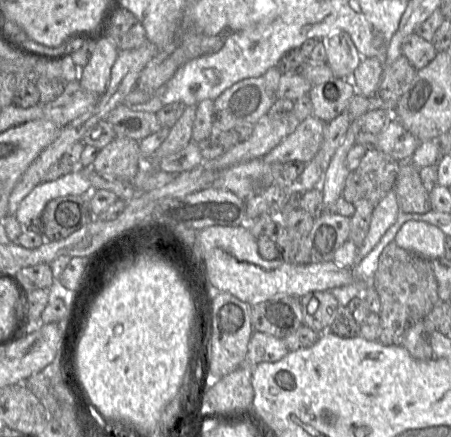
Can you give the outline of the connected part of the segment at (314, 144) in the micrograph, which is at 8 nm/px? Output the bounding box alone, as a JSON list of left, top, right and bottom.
[262,115,325,166]

